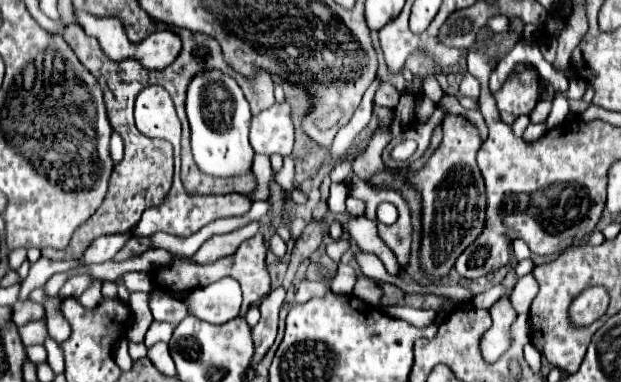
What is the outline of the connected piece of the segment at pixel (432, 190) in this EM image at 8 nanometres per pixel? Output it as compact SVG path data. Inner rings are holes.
M446 115L442 132L440 147L434 151L424 169L410 177L410 181L420 191L424 205L424 237L420 261L428 273L436 275L446 275L460 253L482 233L486 209L484 181L476 165L476 149L482 145L478 129L462 115ZM450 173L454 173L454 179Z

